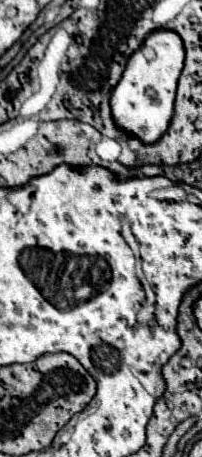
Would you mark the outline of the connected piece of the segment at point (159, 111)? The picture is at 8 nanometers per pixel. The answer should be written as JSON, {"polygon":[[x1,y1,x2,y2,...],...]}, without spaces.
{"polygon":[[156,30,132,54,122,80,112,92,110,108,116,128,124,134,138,138,144,144,156,144,170,126,174,114,176,82,184,64,184,46,176,32]]}

